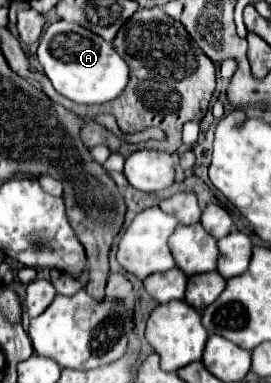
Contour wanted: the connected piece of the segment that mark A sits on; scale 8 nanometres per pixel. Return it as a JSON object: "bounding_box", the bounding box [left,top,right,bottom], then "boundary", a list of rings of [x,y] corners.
{"bounding_box":[38,19,128,105],"boundary":[[[60,19],[48,25],[40,37],[38,59],[54,89],[76,103],[94,105],[112,101],[128,85],[128,63],[116,53],[112,43],[104,41],[100,35],[78,23]]]}

